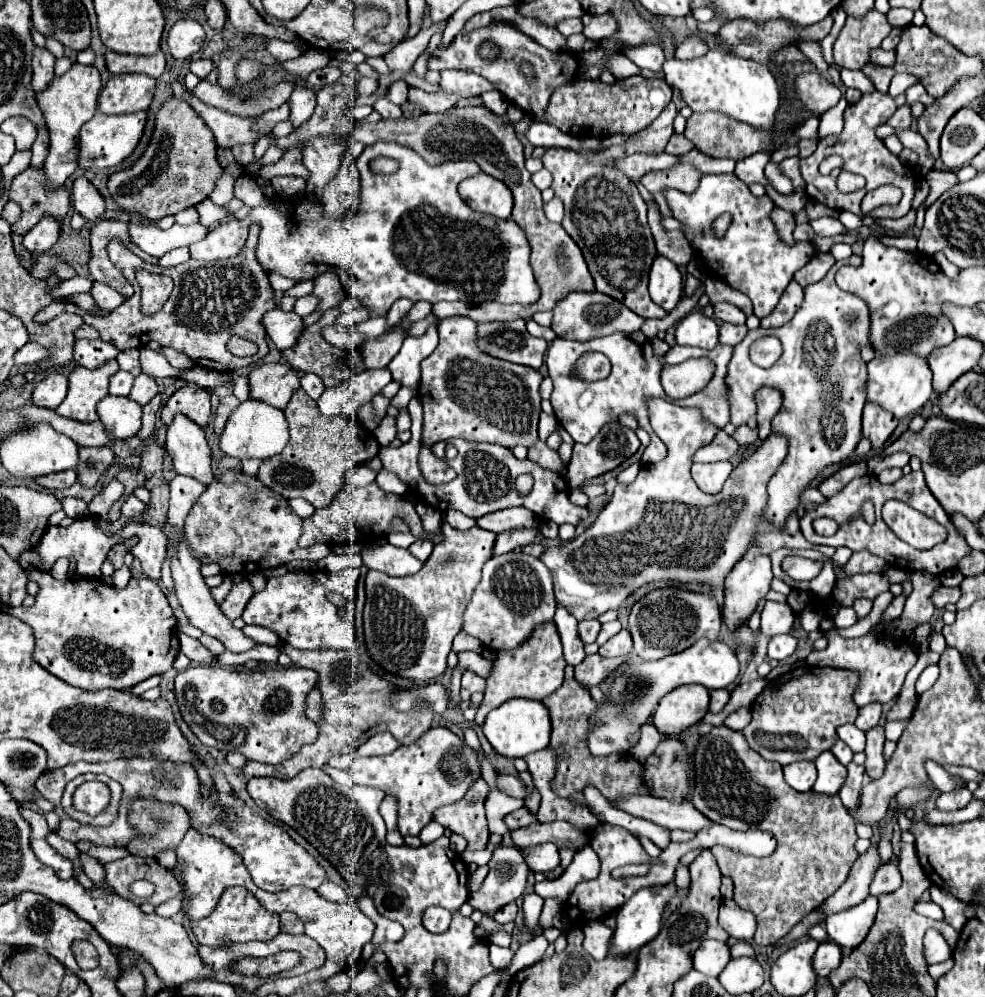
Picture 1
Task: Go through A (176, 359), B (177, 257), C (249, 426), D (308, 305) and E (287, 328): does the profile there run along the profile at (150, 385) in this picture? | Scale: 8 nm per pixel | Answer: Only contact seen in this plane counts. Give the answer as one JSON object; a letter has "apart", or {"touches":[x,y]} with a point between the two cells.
{"A":"apart","B":"apart","C":"apart","D":"apart","E":"apart"}

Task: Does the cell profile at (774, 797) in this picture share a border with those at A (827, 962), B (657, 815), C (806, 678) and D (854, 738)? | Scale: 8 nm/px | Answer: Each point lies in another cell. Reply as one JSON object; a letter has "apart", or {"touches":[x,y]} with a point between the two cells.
{"A":"apart","B":{"touches":[700,812]},"C":{"touches":[758,752]},"D":"apart"}

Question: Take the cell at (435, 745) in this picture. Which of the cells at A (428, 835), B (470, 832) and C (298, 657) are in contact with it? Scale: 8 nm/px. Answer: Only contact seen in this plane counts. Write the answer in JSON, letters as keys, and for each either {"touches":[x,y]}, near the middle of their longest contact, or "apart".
{"A":{"touches":[423,827]},"B":{"touches":[458,800]},"C":{"touches":[416,738]}}

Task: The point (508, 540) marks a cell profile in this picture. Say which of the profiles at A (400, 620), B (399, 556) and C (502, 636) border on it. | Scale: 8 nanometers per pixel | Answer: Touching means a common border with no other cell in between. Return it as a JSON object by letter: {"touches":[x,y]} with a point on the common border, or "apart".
{"A":{"touches":[492,545]},"B":"apart","C":{"touches":[503,553]}}

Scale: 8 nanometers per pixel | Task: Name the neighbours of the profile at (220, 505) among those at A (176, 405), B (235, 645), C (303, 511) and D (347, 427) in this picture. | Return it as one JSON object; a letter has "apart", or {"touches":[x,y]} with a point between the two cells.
{"A":"apart","B":{"touches":[191,548]},"C":{"touches":[293,511]},"D":{"touches":[270,488]}}

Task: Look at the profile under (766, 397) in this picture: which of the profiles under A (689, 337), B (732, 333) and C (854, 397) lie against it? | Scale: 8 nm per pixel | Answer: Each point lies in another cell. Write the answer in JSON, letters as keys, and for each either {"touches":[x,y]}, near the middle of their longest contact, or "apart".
{"A":"apart","B":"apart","C":{"touches":[779,407]}}

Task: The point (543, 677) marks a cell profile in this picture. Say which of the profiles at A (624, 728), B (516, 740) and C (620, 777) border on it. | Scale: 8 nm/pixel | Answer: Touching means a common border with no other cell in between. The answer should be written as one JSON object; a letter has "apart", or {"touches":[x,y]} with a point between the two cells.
{"A":"apart","B":{"touches":[506,701]},"C":{"touches":[558,686]}}

